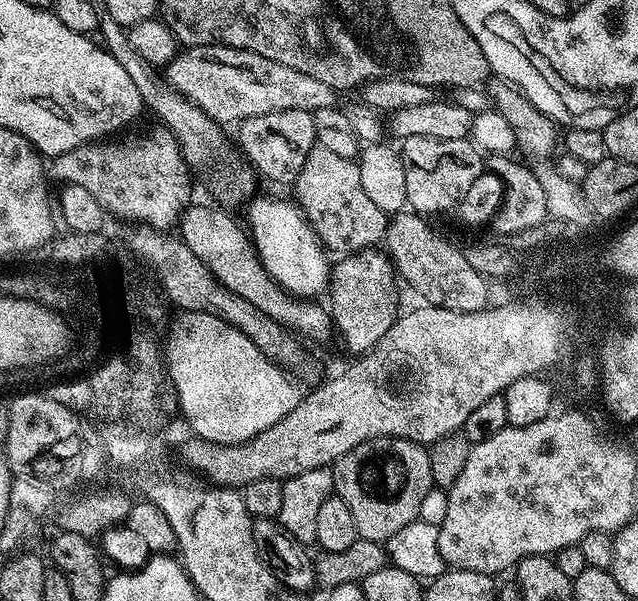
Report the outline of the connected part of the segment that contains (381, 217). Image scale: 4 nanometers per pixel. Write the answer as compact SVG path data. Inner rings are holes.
M316 145L309 153L301 173L295 178L293 190L298 206L310 220L311 227L318 233L319 240L323 242L328 252L360 253L374 248L376 246L374 243L379 245L384 242L389 222L388 212L377 209L376 203L369 201L369 196L365 193L365 185L361 185L361 169L355 159L340 157L338 153Z

